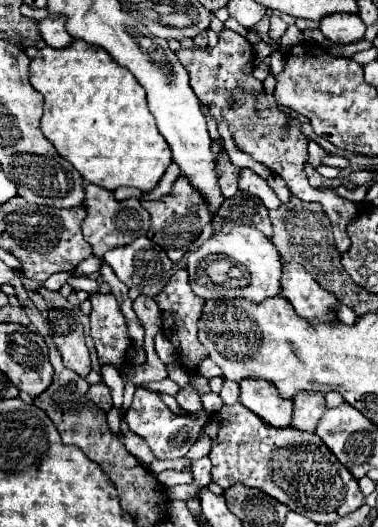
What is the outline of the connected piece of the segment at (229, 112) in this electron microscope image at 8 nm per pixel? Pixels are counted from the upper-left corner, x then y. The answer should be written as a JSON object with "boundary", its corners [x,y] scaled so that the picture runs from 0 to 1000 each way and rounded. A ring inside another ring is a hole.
{"boundary":[[[590,57],[579,65],[579,80],[563,91],[500,91],[500,95],[468,95],[474,118],[489,125],[489,133],[505,144],[505,167],[521,178],[521,186],[537,197],[553,197],[558,216],[569,228],[595,224],[606,231],[616,266],[632,285],[653,288],[669,304],[701,311],[717,319],[728,330],[738,330],[754,345],[759,357],[770,361],[775,372],[807,380],[807,383],[849,383],[854,398],[865,402],[876,425],[881,425],[881,444],[886,444],[886,467],[913,478],[913,471],[929,467],[923,448],[918,448],[918,425],[934,417],[934,410],[955,406],[955,387],[929,383],[918,376],[902,376],[881,353],[849,353],[828,357],[807,328],[812,311],[812,262],[791,243],[791,228],[770,228],[754,220],[738,205],[722,182],[701,178],[696,159],[669,148],[669,87],[632,65],[611,57]],[[675,213],[690,213],[680,220]],[[770,228],[765,250],[749,250],[743,239]]]}

